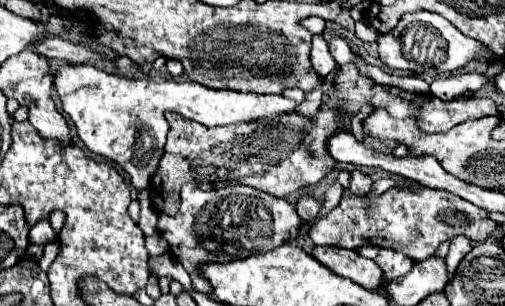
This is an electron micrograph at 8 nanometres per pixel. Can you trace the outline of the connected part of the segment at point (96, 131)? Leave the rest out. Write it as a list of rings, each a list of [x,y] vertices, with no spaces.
[[[70,64],[58,68],[54,74],[54,84],[58,88],[64,112],[76,124],[78,136],[86,148],[120,164],[130,174],[132,186],[138,192],[148,190],[154,170],[162,160],[168,134],[168,122],[164,118],[166,110],[182,110],[182,104],[192,104],[194,120],[206,126],[252,122],[260,118],[294,114],[294,100],[288,100],[280,94],[212,90],[190,80],[134,80],[118,74],[108,74],[100,68],[94,68],[92,64]]]

